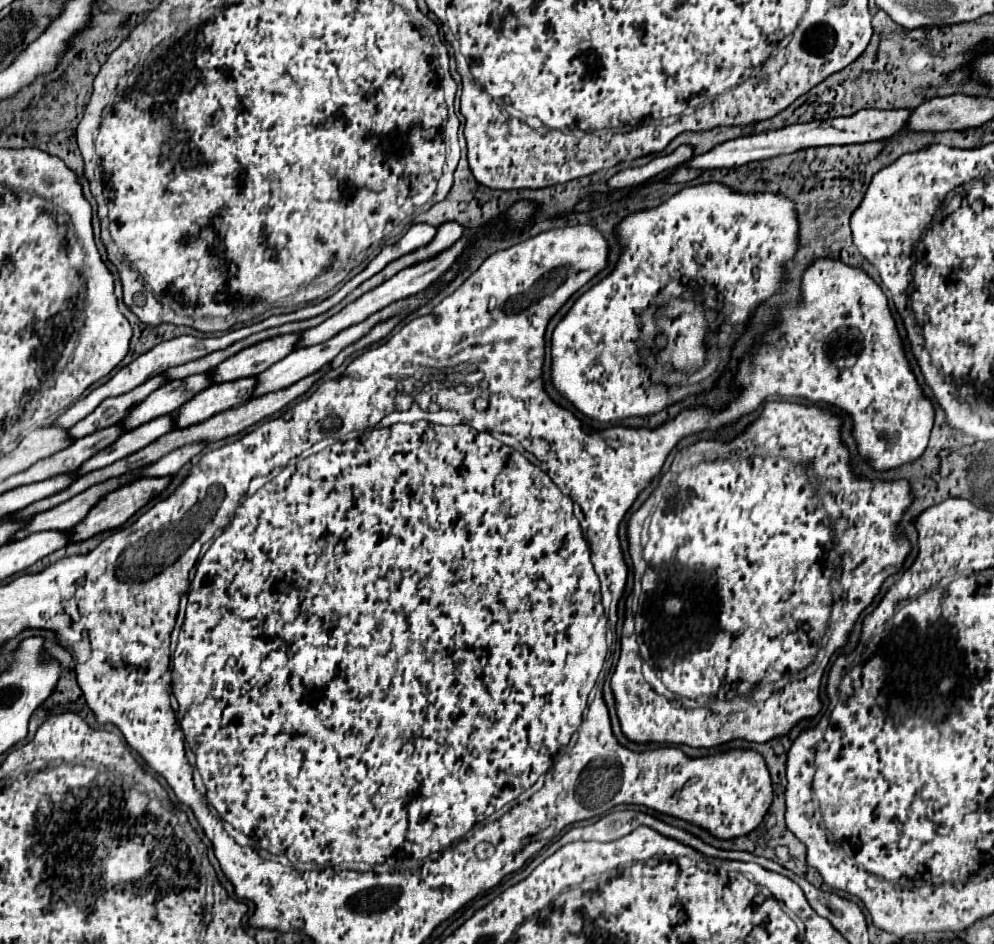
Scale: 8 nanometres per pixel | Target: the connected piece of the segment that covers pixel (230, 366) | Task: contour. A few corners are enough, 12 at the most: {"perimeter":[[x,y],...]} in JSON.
{"perimeter":[[299,334],[249,346],[215,366],[213,384],[257,376],[287,354]]}

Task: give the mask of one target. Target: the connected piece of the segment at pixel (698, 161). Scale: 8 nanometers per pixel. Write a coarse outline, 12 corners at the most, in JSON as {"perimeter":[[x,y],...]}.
{"perimeter":[[861,110],[723,142],[685,164],[735,168],[891,138],[911,110]]}

